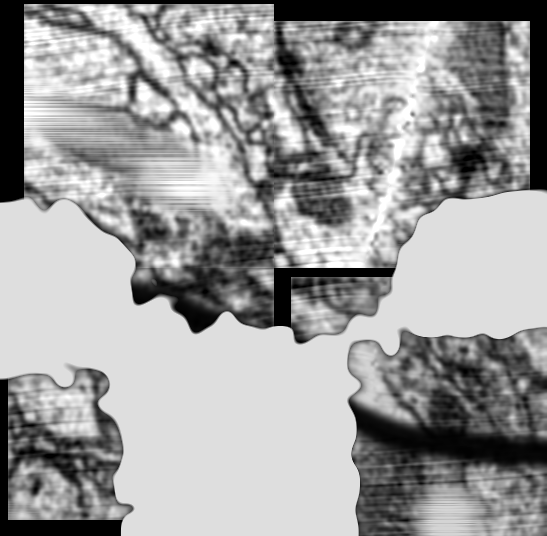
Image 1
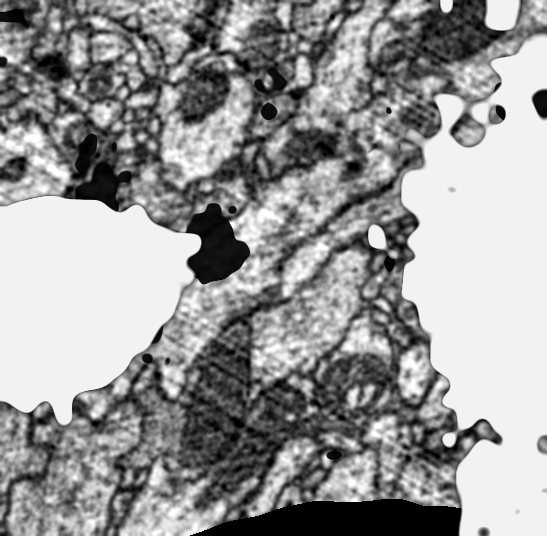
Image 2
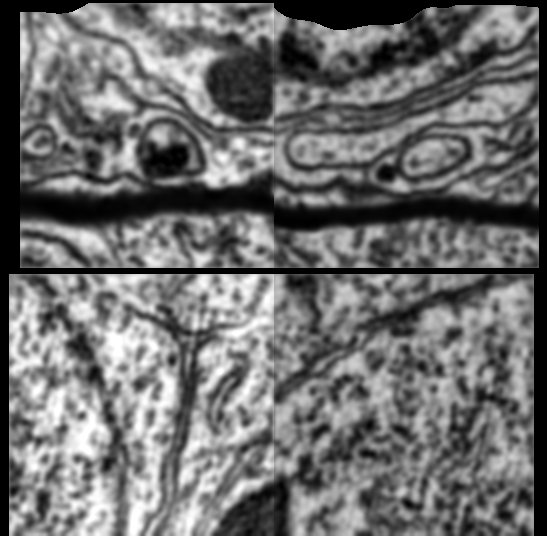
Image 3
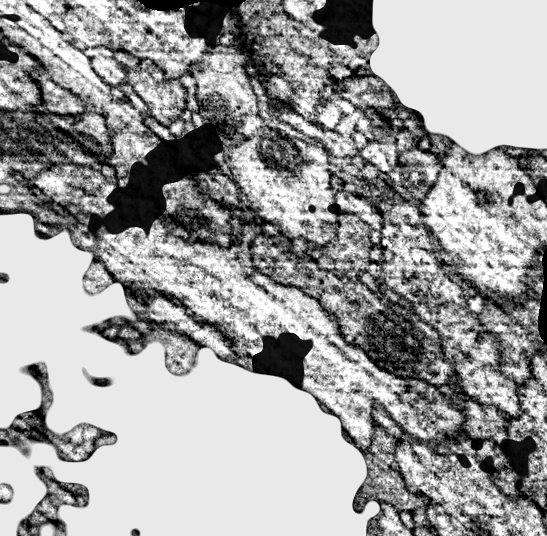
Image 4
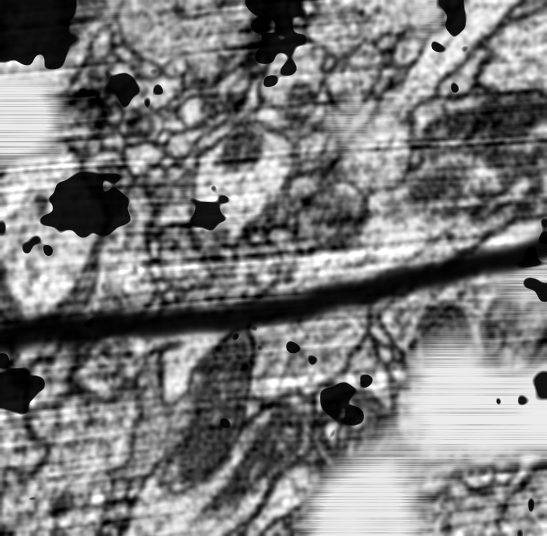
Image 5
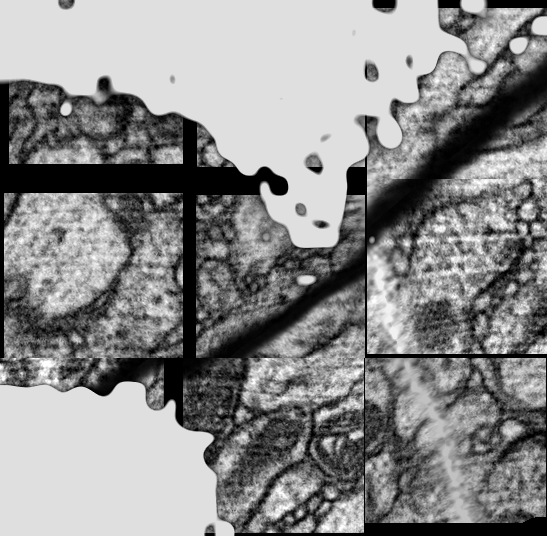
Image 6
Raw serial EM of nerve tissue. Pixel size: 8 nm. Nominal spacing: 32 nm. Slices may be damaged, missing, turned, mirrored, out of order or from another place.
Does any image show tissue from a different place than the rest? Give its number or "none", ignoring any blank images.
3

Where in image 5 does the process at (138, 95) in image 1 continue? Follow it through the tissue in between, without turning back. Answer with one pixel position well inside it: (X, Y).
(462, 82)

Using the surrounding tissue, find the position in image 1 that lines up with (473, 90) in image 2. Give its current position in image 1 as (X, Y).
(91, 201)

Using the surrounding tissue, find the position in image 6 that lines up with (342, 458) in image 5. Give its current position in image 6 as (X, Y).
(337, 464)

